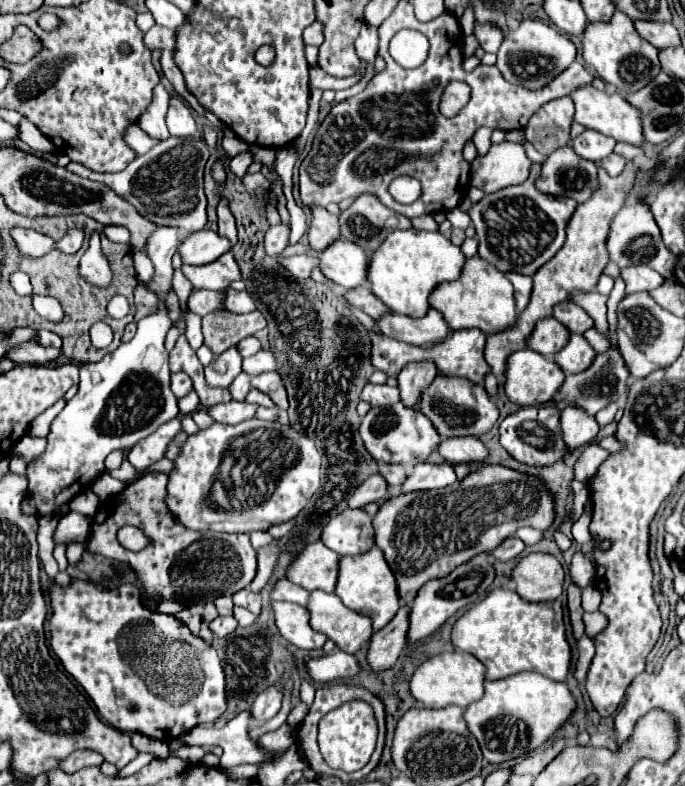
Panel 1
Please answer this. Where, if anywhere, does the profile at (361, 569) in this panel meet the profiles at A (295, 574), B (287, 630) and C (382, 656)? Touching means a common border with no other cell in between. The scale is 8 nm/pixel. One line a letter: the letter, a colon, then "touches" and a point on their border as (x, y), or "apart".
A: touches (337, 575)
B: apart
C: touches (390, 620)

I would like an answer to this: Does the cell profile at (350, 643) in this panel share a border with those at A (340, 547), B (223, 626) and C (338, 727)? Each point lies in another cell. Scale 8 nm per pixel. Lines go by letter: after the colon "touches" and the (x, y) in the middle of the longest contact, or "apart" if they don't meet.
A: apart
B: apart
C: apart

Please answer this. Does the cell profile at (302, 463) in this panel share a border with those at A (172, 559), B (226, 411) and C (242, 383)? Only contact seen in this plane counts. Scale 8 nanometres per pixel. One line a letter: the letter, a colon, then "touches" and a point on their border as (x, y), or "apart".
A: touches (190, 528)
B: touches (235, 423)
C: apart

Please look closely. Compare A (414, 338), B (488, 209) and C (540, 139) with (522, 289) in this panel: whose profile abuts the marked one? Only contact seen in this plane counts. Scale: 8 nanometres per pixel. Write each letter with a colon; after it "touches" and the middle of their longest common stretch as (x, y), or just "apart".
A: apart
B: touches (519, 273)
C: apart

